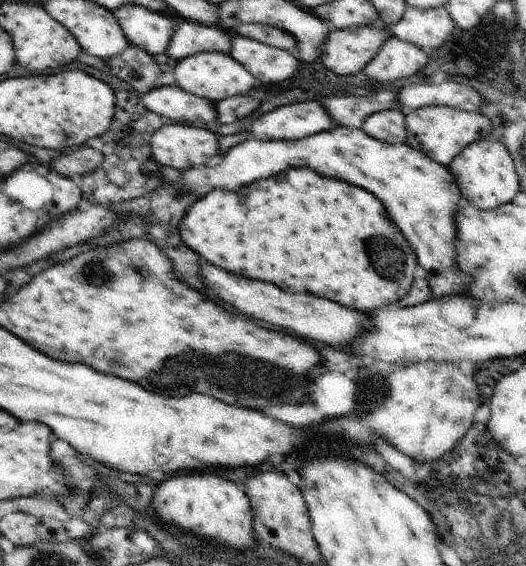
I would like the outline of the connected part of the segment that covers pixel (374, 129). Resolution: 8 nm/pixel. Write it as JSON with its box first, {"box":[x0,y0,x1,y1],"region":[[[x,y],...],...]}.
{"box":[362,110,407,145],"region":[[[401,110],[381,111],[366,118],[362,128],[368,137],[390,145],[407,142],[406,115]]]}

